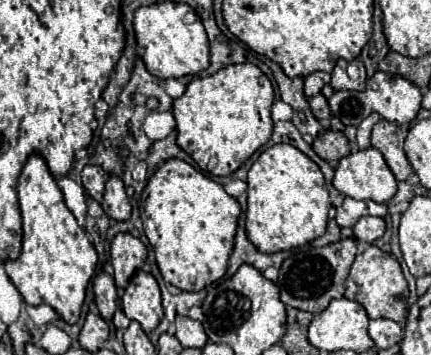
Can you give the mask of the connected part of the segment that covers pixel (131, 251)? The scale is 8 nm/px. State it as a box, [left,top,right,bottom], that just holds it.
[110,234,146,288]

